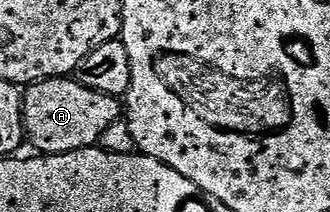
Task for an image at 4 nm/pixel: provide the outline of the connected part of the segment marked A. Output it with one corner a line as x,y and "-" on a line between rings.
46,78
24,89
25,134
28,143
34,144
41,154
74,152
80,148
92,148
111,126
122,119
123,104
116,96
99,94
73,78

